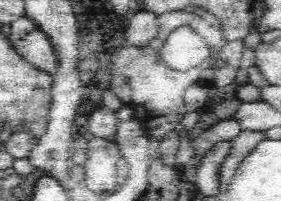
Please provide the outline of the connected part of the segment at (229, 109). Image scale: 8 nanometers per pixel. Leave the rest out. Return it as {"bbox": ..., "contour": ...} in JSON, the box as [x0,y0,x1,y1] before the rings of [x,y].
{"bbox":[211,33,263,123],"contour":[[[249,33],[249,35],[245,37],[245,51],[243,51],[241,69],[239,69],[239,73],[237,73],[237,79],[235,79],[235,83],[231,83],[229,87],[225,87],[225,89],[227,89],[227,95],[225,95],[223,103],[215,105],[215,109],[211,111],[211,113],[215,113],[215,117],[219,119],[219,123],[221,123],[221,121],[227,121],[227,119],[235,119],[235,113],[237,113],[237,109],[239,109],[239,105],[241,105],[241,101],[235,97],[235,93],[237,93],[235,89],[237,89],[239,85],[251,85],[251,81],[249,81],[249,67],[255,67],[255,65],[257,65],[255,53],[257,53],[257,47],[259,47],[259,45],[263,45],[259,33]]]}

